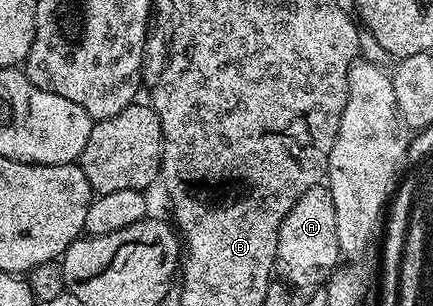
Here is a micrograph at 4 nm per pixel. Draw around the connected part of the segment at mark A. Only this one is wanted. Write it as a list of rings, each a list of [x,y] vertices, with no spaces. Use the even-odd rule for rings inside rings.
[[[328,189],[306,190],[291,210],[287,212],[284,220],[281,221],[281,230],[277,233],[276,273],[293,288],[317,286],[320,282],[322,285],[328,283],[329,278],[338,269],[337,258],[339,259],[339,251],[337,249],[337,237],[335,236],[335,204],[331,200]]]

